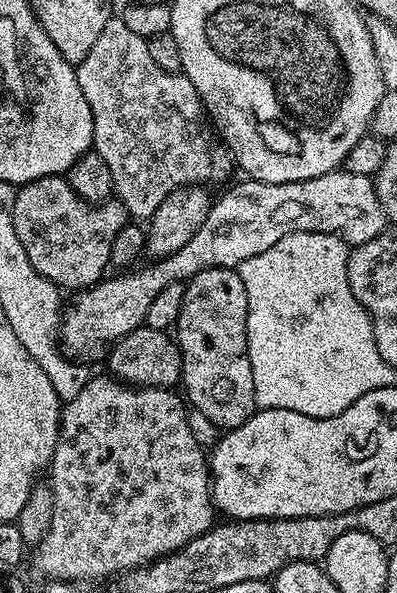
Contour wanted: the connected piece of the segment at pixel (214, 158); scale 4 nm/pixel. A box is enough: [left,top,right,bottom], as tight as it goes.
[76,16,236,219]

